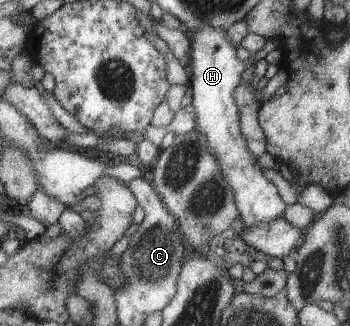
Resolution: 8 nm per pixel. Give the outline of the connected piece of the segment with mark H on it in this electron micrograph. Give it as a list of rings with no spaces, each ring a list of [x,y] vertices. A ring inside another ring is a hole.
[[[203,25],[199,31],[191,35],[193,47],[190,51],[189,70],[191,72],[192,104],[197,111],[197,131],[201,131],[209,139],[209,147],[217,157],[221,171],[229,185],[235,191],[235,199],[241,220],[239,227],[256,227],[261,223],[271,223],[283,218],[288,205],[281,199],[279,189],[273,181],[269,181],[263,173],[260,161],[249,151],[247,137],[241,127],[241,111],[235,101],[235,91],[243,82],[243,71],[255,65],[264,56],[259,52],[247,61],[239,59],[238,47],[229,39],[227,31],[215,29],[213,25]]]

